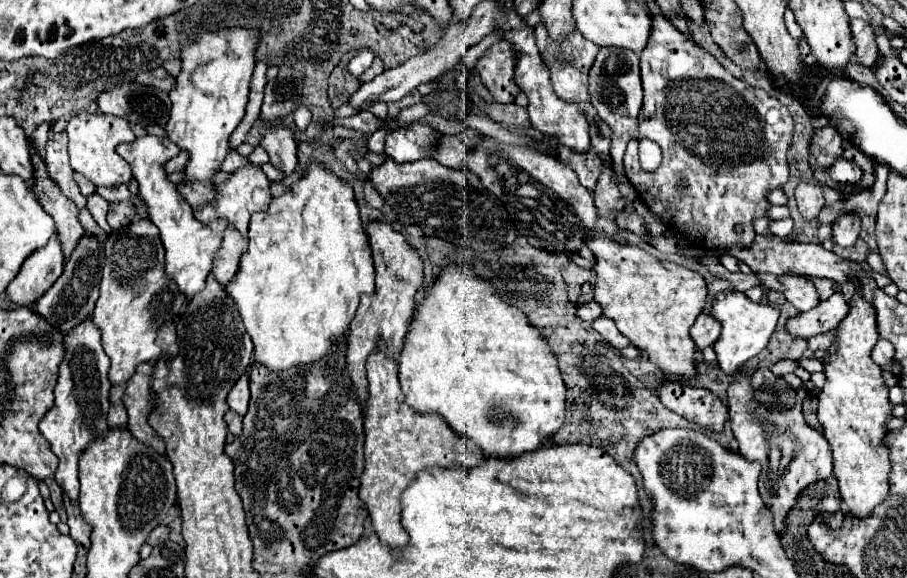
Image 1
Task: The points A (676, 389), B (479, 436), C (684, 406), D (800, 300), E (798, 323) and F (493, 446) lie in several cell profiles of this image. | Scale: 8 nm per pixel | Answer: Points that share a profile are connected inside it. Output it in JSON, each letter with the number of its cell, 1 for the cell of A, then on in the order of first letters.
{"A":1,"B":2,"C":1,"D":3,"E":4,"F":2}

